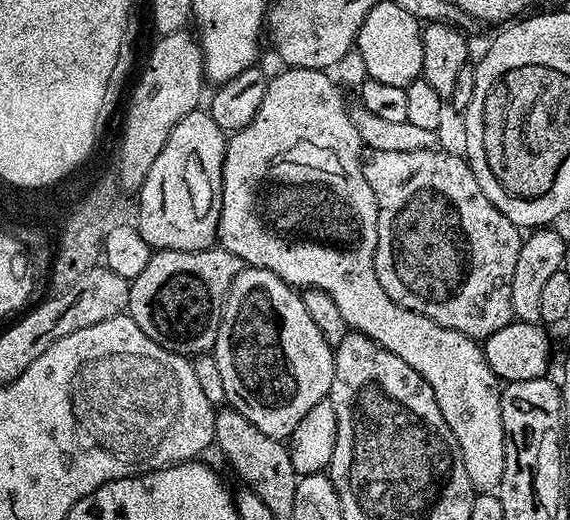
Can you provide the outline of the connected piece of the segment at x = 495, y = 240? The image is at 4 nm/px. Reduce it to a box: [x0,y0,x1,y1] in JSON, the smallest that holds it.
[361,148,521,342]

